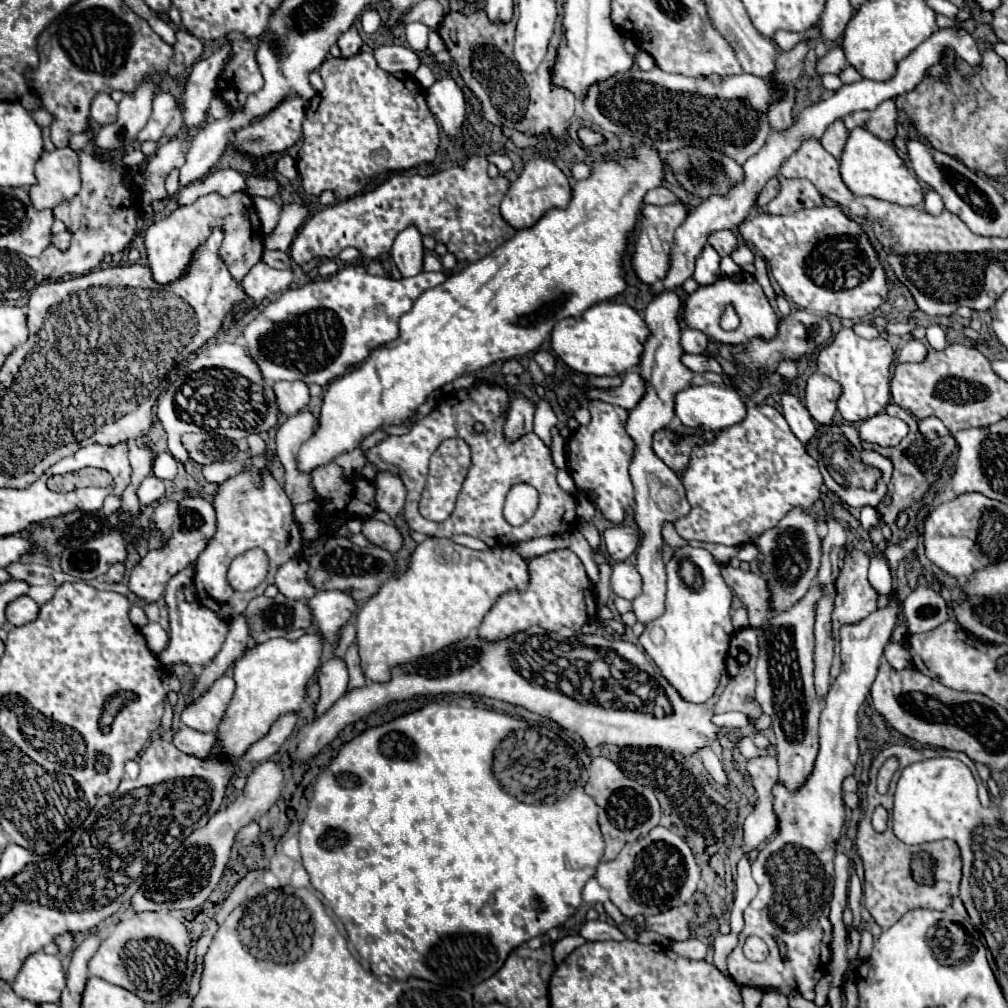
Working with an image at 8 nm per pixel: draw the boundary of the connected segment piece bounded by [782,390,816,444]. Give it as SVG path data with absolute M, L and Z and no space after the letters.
M788 390L782 392L782 414L784 414L786 422L790 424L790 430L796 434L796 438L802 444L806 444L814 436L816 424L814 424L812 416L808 414L802 400Z

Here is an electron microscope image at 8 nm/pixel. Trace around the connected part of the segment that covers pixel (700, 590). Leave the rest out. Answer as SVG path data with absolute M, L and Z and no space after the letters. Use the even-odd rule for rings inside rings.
M686 544L672 550L672 558L666 562L666 610L660 618L650 622L640 636L640 644L646 654L688 702L706 702L714 694L726 662L730 636L734 634L730 624L732 592L720 570L722 566L718 566L714 556L704 548Z

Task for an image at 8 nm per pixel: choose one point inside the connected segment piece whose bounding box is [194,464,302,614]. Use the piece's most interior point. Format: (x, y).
(252, 510)

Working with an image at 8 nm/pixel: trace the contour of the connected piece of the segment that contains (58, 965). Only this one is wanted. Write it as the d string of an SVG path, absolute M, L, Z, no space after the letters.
M40 950L24 960L12 984L12 990L20 998L42 1004L42 1002L58 1002L64 986L66 978L60 958Z

